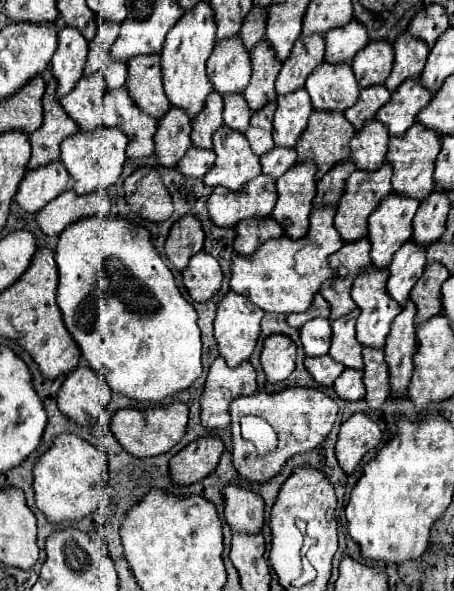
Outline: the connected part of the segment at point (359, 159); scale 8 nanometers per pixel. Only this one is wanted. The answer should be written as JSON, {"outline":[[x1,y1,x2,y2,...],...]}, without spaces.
{"outline":[[377,119,367,121,351,139,351,159,361,171,375,171,385,163,389,131]]}

